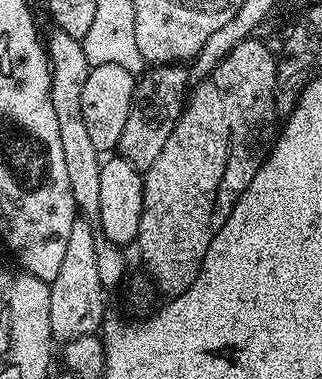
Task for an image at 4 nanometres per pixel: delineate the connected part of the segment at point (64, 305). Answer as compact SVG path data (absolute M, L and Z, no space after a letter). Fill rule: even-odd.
M78 216L71 224L71 237L67 240L67 253L63 256L63 265L59 267L59 276L48 283L49 333L61 344L83 337L102 329L107 317L105 295L107 289L100 282L99 269L95 254L95 226L90 219Z

